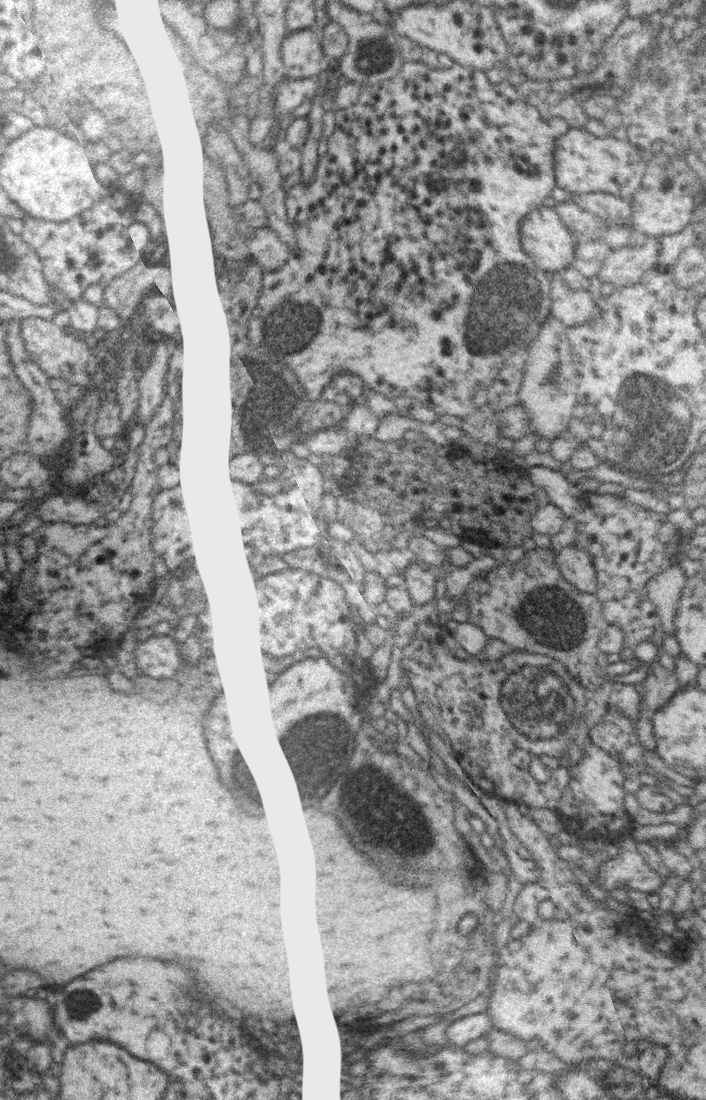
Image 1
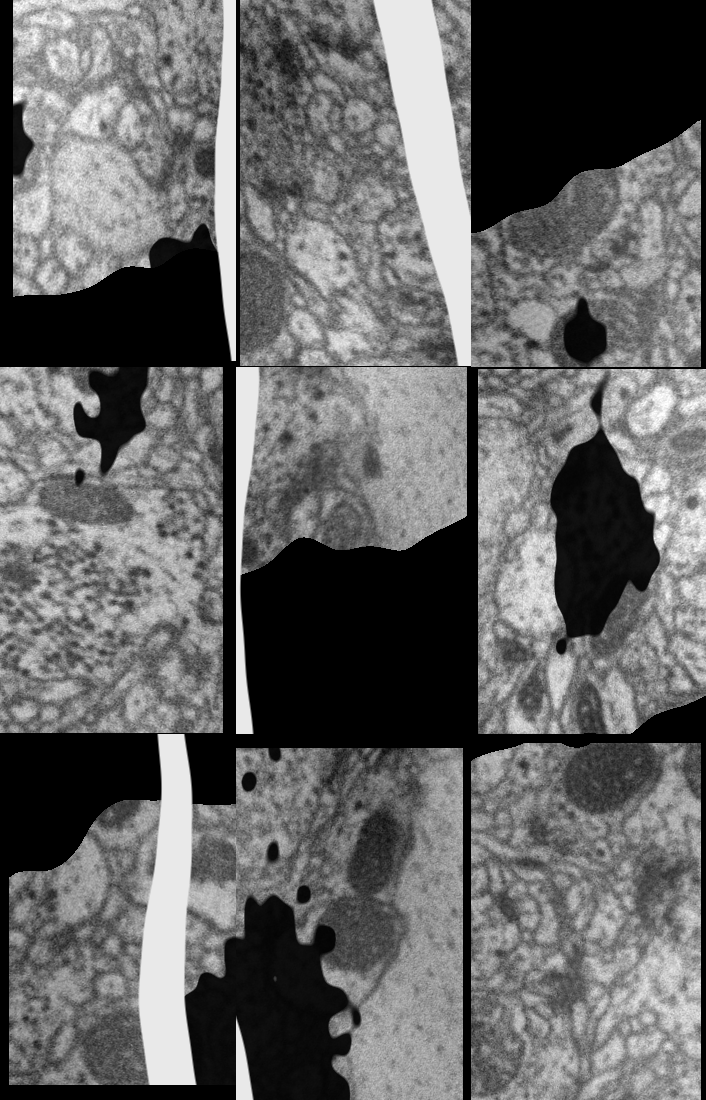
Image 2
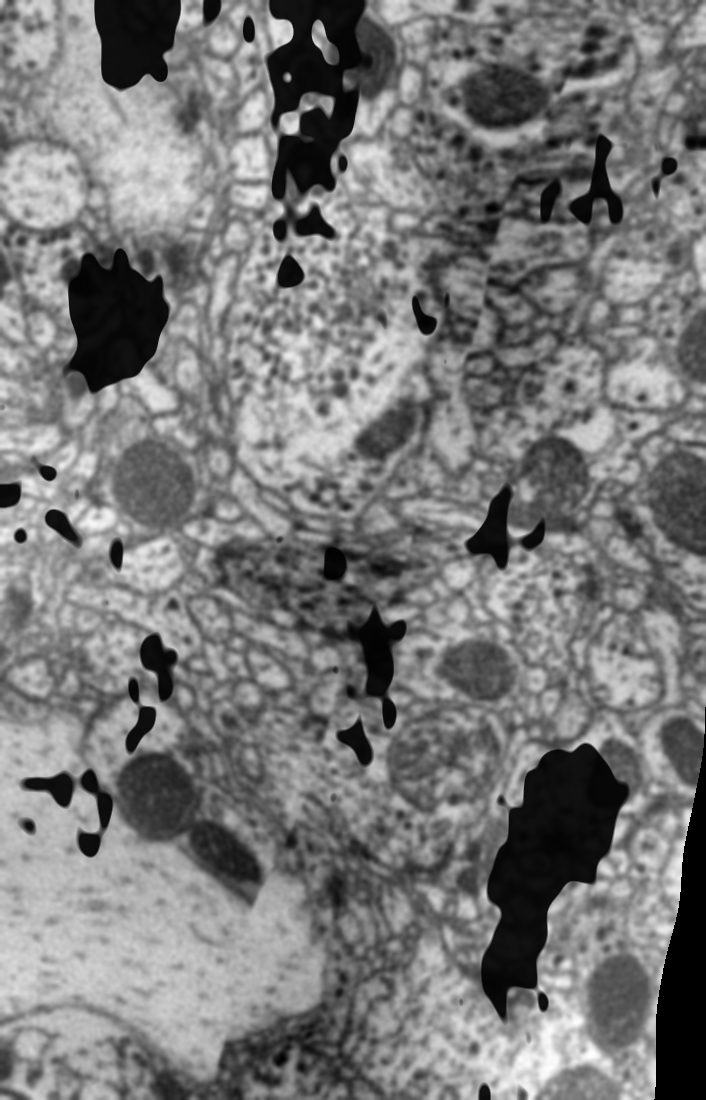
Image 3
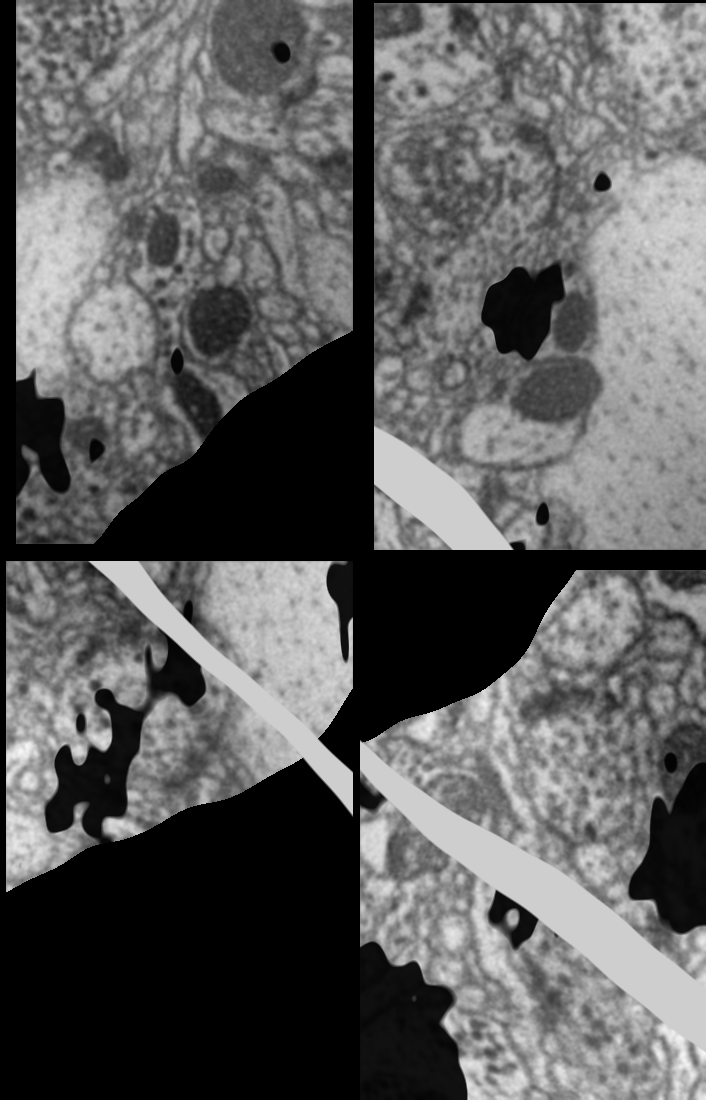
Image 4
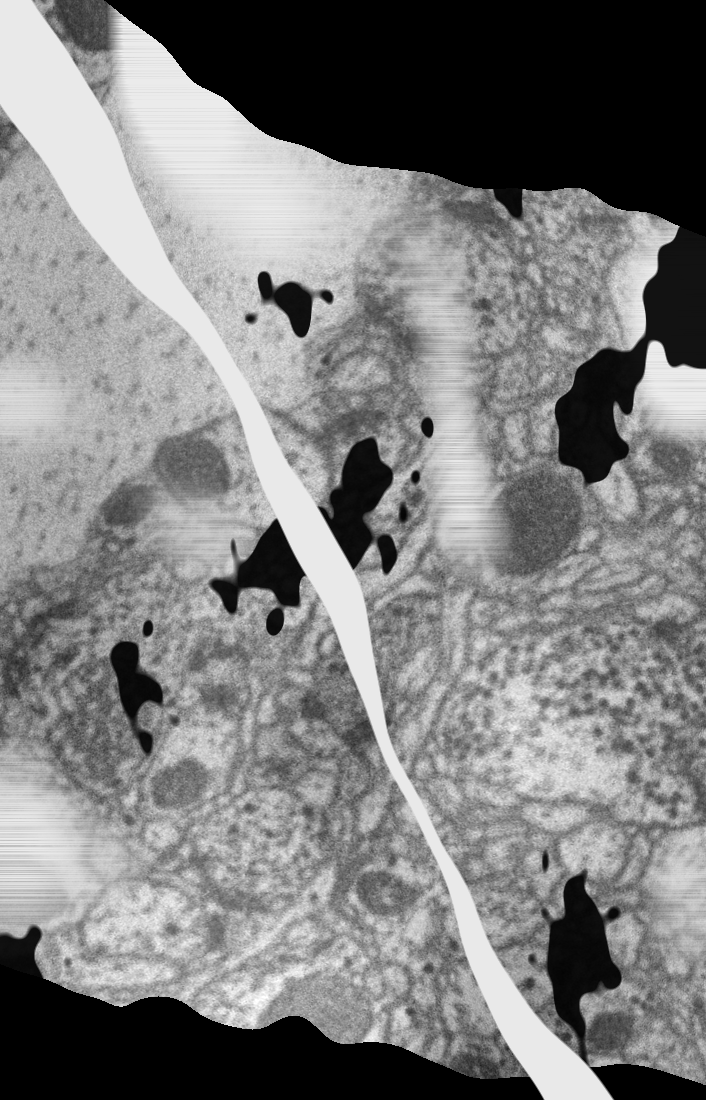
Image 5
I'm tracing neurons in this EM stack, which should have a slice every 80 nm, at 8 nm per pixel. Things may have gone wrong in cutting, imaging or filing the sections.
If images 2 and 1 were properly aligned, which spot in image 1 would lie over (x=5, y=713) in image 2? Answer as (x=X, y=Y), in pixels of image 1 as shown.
(x=307, y=113)

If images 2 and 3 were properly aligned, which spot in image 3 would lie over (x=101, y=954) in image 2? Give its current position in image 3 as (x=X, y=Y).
(x=561, y=683)

